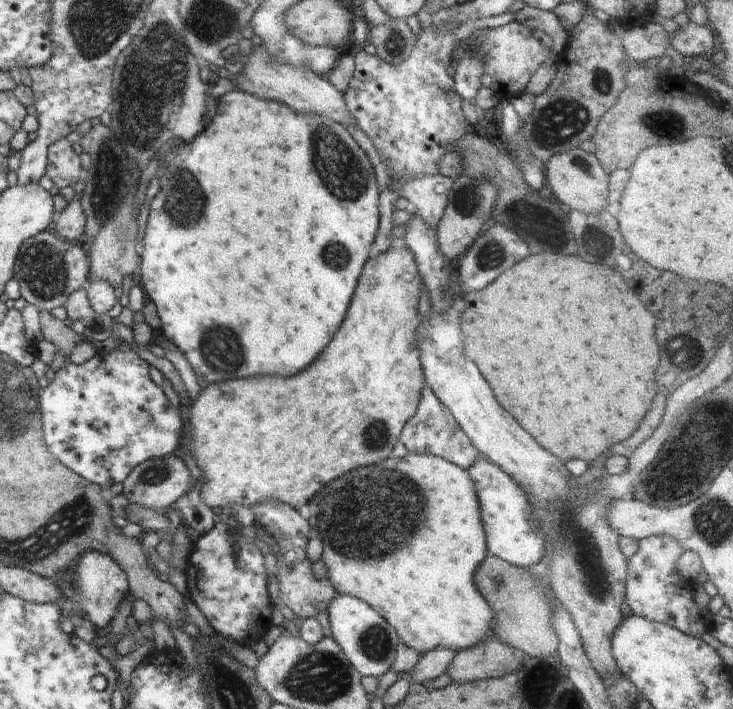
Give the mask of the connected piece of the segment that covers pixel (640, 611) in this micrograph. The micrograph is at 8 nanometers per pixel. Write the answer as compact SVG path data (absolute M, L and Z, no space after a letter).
M666 533L641 538L637 543L636 554L627 559L625 603L634 615L673 626L693 637L701 637L706 633L705 612L695 603L688 580L677 571L677 562L686 552L682 543Z

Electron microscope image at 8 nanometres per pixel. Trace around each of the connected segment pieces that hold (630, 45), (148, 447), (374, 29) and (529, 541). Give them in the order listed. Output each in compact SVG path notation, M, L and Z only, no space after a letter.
M646 22L622 33L626 54L639 61L659 60L670 46L670 34L659 23Z
M127 345L114 352L96 349L96 354L81 365L66 360L64 367L50 384L39 390L39 411L43 439L48 450L65 467L96 483L104 493L123 480L138 464L153 458L162 458L181 448L187 421L181 410L174 410L168 399L150 378L150 364L132 352Z
M391 17L384 24L370 25L368 43L376 48L376 55L389 64L398 65L408 58L414 48L415 36L406 19Z
M480 456L467 471L477 488L481 519L487 538L487 549L494 556L525 569L542 560L545 547L543 531L537 528L537 523L531 516L526 493L505 472L502 472L497 464L485 461Z

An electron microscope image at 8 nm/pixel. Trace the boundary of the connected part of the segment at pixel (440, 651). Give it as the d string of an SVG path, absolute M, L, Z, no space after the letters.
M436 647L422 654L414 670L410 672L412 679L423 684L426 680L435 679L446 673L455 654L455 650L448 647Z

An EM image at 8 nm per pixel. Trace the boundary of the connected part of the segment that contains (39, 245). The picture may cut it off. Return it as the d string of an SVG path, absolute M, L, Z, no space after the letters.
M46 229L25 240L18 249L13 277L18 281L21 297L41 311L64 306L66 299L90 280L89 257L85 248Z

